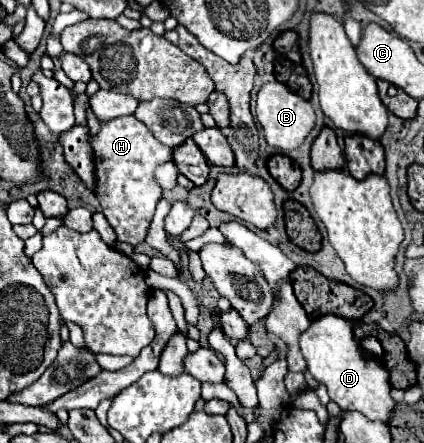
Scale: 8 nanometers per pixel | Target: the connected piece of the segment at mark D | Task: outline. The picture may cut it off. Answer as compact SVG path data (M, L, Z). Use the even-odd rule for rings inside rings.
M324 315L312 321L312 327L300 335L300 349L308 363L308 371L326 385L330 399L336 401L342 411L360 411L372 421L392 421L396 401L392 399L388 369L382 367L380 359L370 357L360 349L352 321L338 315Z

